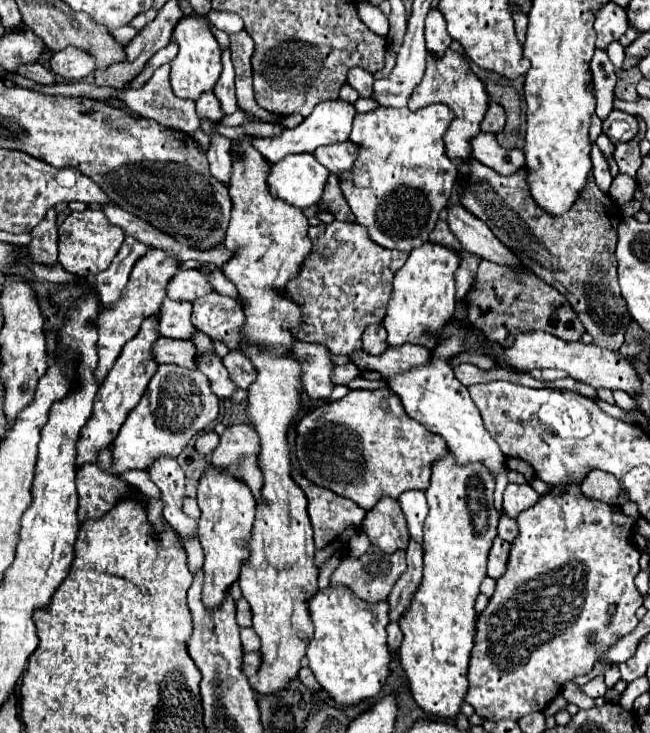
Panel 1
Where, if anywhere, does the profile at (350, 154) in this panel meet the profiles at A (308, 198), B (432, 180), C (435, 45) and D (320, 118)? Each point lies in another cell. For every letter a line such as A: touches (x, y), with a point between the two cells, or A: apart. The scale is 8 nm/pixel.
A: touches (321, 163)
B: touches (355, 160)
C: apart
D: touches (329, 144)

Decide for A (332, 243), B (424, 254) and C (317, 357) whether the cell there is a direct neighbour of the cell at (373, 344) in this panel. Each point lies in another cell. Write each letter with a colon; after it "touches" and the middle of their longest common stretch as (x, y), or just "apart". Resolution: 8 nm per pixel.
A: touches (363, 332)
B: touches (386, 332)
C: apart

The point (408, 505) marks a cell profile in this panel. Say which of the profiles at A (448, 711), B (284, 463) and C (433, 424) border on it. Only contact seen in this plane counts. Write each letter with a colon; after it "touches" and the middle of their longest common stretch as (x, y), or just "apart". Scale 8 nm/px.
A: touches (426, 516)
B: apart
C: apart

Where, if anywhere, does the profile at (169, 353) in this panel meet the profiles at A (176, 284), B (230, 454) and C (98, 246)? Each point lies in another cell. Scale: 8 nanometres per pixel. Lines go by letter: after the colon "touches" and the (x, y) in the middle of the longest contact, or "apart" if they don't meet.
A: apart
B: apart
C: apart

